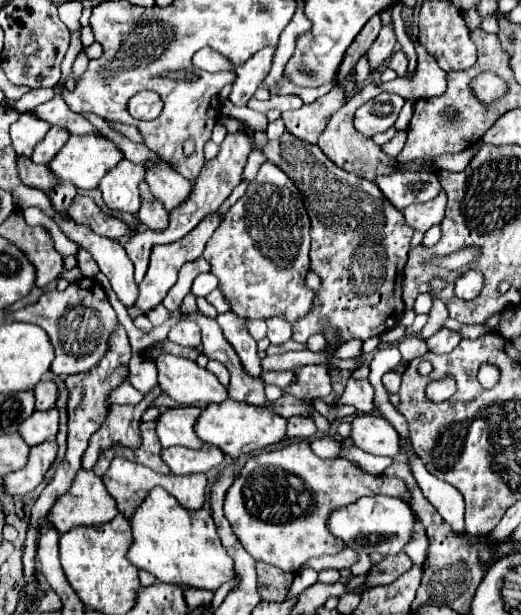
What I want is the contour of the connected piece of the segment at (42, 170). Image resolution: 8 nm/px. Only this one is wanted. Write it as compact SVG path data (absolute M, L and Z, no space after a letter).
M28 157L18 159L18 173L24 185L36 187L42 191L50 191L58 183L58 179L52 175L52 171L46 165L36 165Z

